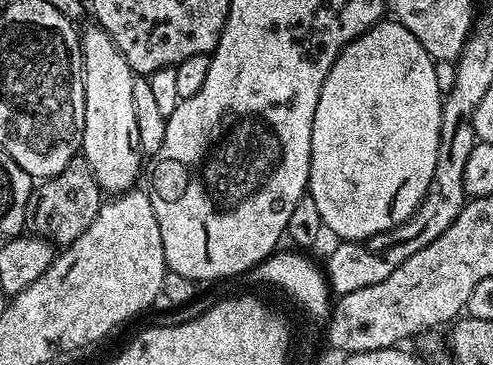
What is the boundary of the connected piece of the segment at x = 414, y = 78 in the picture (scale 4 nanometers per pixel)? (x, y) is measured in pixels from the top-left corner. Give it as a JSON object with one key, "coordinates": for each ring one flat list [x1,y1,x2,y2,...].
{"coordinates":[[384,20,366,30,357,40,348,44,337,56,333,68,329,68,329,76,325,76,325,84,321,84,321,96,317,100,317,108,313,112,313,136,311,137,311,167,307,181,307,194,317,204,317,212,321,212,321,220,328,231,336,234,339,240,362,240,372,238,381,232,389,232,402,222,407,222,425,200,427,190,431,187,433,176,437,172,437,152,441,144,441,114,445,95,437,88,437,68,435,59,398,20]]}

